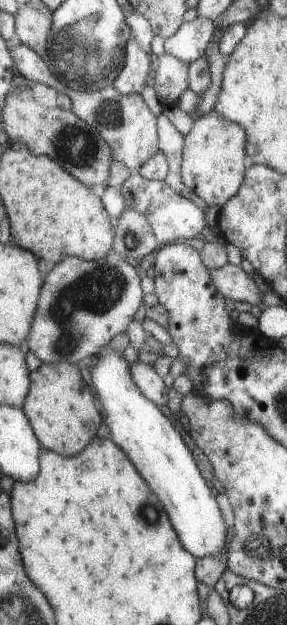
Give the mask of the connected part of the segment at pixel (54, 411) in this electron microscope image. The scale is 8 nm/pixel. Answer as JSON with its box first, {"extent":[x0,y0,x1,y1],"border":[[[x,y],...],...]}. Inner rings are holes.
{"extent":[24,363,100,456],"border":[[[42,363],[30,372],[30,390],[24,399],[24,412],[42,449],[60,456],[78,454],[96,436],[100,415],[94,395],[80,378],[81,364]]]}

